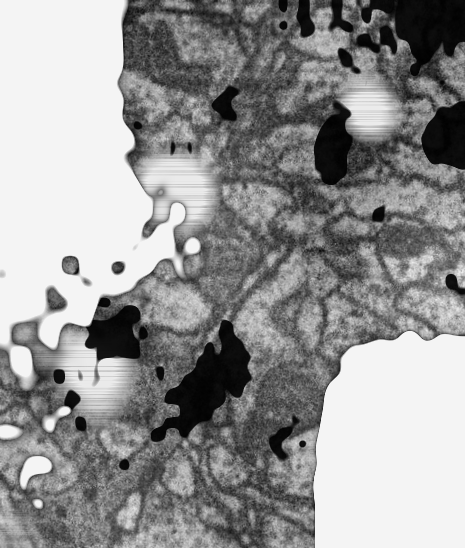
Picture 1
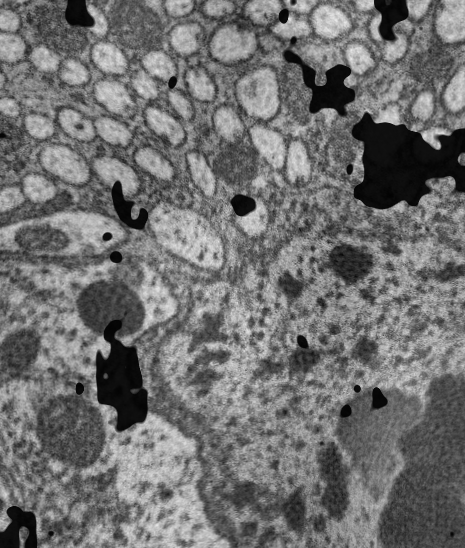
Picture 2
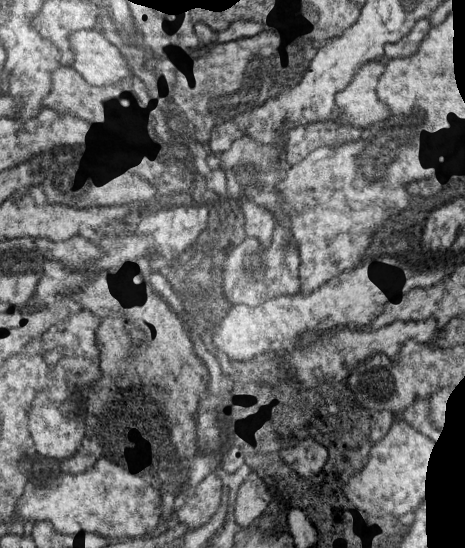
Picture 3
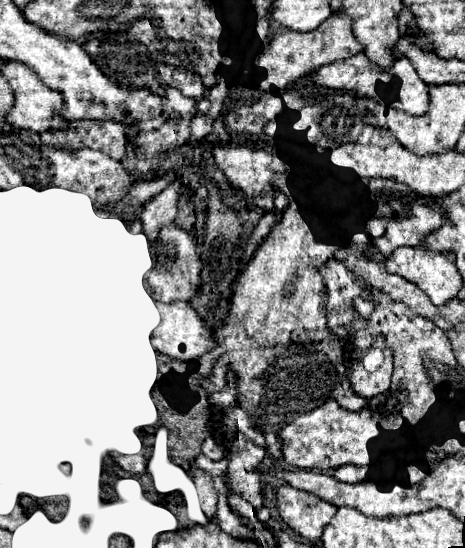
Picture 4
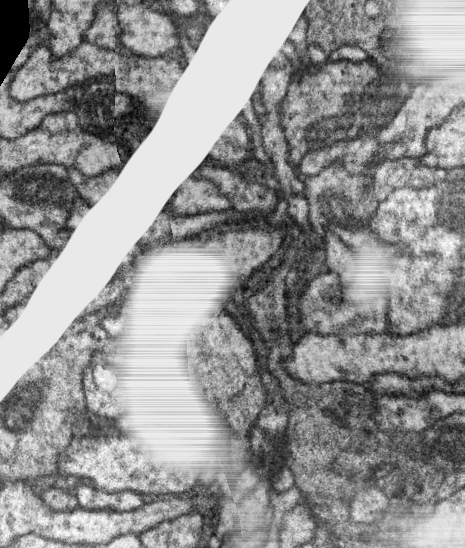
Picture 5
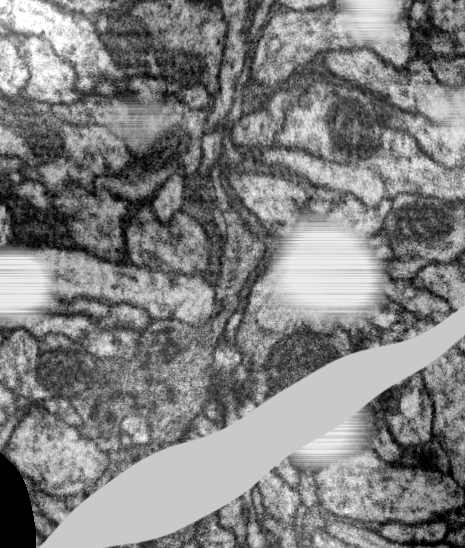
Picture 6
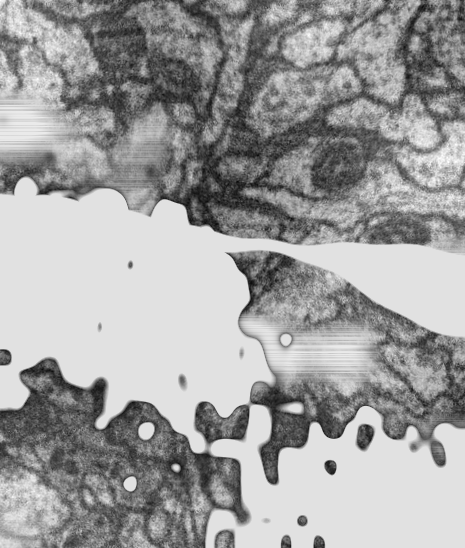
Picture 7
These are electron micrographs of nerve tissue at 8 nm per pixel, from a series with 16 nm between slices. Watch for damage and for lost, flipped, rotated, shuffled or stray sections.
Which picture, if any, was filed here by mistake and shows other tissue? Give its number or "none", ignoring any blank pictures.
2

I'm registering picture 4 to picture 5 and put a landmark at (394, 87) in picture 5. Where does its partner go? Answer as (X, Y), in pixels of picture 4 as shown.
(107, 45)

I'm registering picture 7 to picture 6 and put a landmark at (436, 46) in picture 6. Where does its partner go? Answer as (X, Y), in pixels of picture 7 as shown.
(430, 79)

